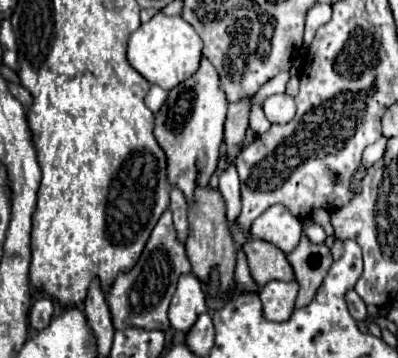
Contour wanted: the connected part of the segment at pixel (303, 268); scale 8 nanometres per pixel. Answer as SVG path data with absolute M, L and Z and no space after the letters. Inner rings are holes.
M302 236L298 248L288 254L288 262L294 270L296 282L300 284L300 292L296 296L296 308L304 308L310 304L324 276L328 274L328 268L332 264L330 248L312 244L308 242L308 238Z

